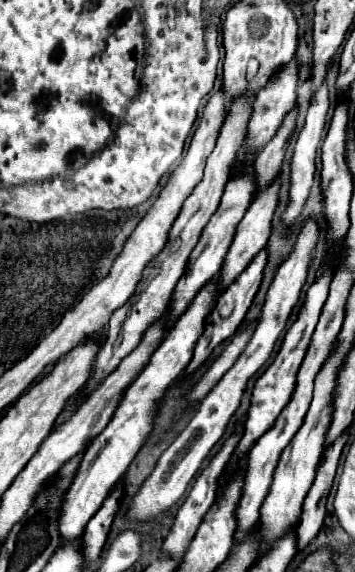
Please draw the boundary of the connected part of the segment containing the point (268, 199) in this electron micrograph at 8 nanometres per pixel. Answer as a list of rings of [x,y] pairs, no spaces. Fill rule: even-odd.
[[[275,177],[275,185],[271,185],[271,189],[267,189],[267,193],[259,193],[259,197],[255,197],[255,201],[251,201],[251,207],[247,209],[245,217],[237,225],[235,239],[229,247],[229,253],[227,253],[223,267],[221,267],[221,273],[219,273],[219,287],[221,289],[231,285],[235,281],[235,277],[251,263],[251,259],[267,245],[267,239],[271,235],[271,221],[273,221],[275,209],[279,205],[279,187],[281,187],[281,177]]]

